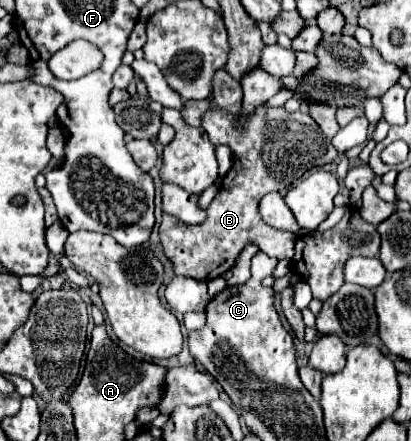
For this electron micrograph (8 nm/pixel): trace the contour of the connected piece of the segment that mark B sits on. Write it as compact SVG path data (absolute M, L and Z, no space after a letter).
M257 107L247 123L245 131L235 127L235 117L225 111L207 111L203 117L203 129L209 139L217 139L215 143L225 143L233 149L233 169L225 175L219 193L211 201L207 209L207 219L199 225L185 225L169 215L163 215L159 227L159 239L163 245L165 257L173 263L177 275L193 277L199 281L211 281L227 273L245 245L259 245L259 249L275 259L291 259L295 247L295 235L287 231L277 231L265 225L257 213L257 205L261 197L269 191L281 191L291 187L303 173L313 167L321 167L325 163L335 161L339 155L333 143L319 131L319 125L307 111L303 113L287 113L283 107L263 109Z

